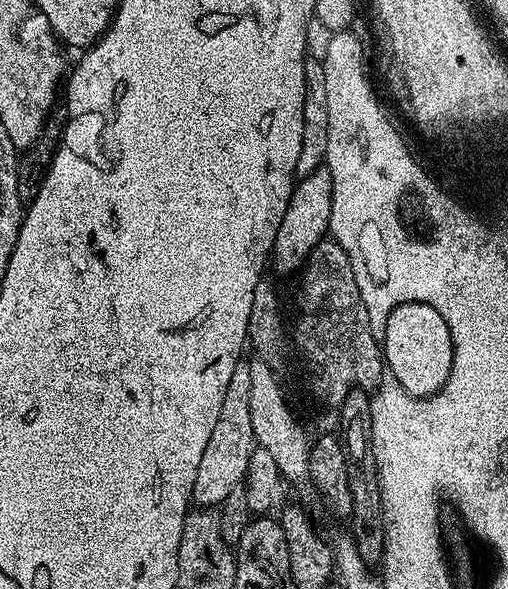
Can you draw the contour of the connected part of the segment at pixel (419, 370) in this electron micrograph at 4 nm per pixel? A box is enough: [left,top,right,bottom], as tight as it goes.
[382,304,454,398]

